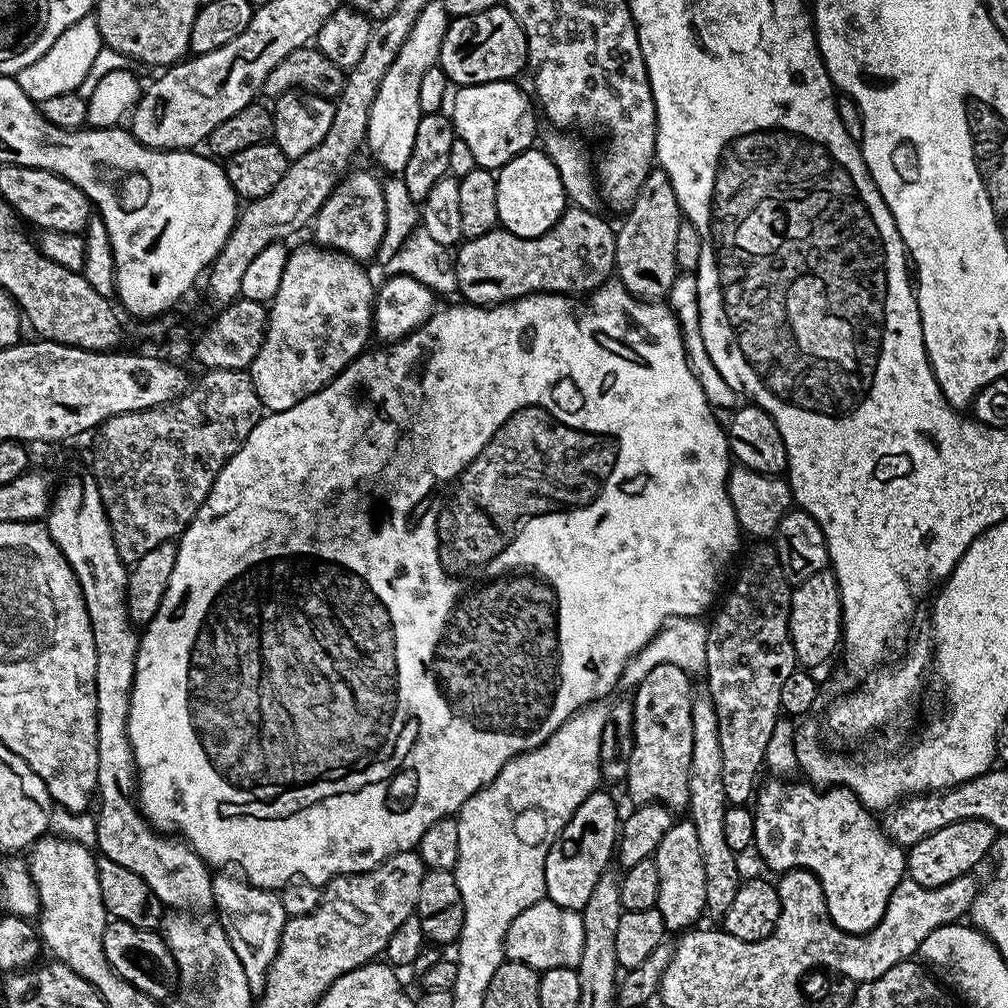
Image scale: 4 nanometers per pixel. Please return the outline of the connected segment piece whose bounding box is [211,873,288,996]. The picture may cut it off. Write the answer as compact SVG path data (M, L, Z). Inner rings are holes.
M237 873L234 874L213 875L211 886L214 904L228 918L226 926L232 948L245 971L247 985L252 994L258 996L264 991L268 972L280 949L281 934L284 933L288 917L281 897L275 891L254 887Z

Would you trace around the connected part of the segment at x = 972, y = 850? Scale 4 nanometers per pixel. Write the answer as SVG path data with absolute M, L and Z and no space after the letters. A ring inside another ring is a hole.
M963 820L954 822L926 838L922 842L911 845L906 852L906 872L914 881L924 888L941 888L954 878L967 876L973 871L972 867L987 854L993 851L998 840L997 829L984 820Z

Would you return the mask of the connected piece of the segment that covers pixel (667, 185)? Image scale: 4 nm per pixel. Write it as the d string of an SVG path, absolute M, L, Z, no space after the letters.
M656 166L649 172L646 182L638 190L635 200L627 209L628 217L624 225L616 232L616 267L615 275L633 296L649 302L660 302L667 297L676 281L678 269L676 266L676 247L678 246L678 226L682 223L680 203L674 192L674 186L663 168Z

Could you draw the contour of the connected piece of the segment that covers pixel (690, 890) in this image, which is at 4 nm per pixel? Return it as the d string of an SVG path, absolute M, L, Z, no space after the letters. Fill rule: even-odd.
M677 819L673 822L670 830L666 830L666 835L662 837L662 842L658 842L654 859L660 879L656 907L662 914L665 929L669 933L679 933L695 925L692 923L699 918L700 912L702 916L706 902L706 870L702 862L702 846L698 846L698 830L691 819Z

